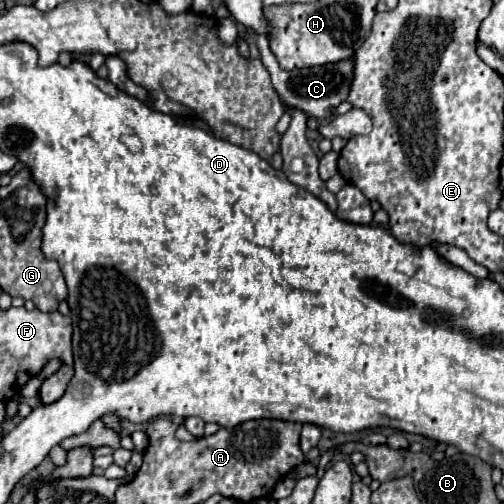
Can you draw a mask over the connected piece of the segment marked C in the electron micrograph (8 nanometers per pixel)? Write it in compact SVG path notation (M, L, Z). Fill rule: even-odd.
M246 29L246 35L256 43L262 63L268 69L268 73L272 75L272 85L276 89L276 93L282 97L284 105L290 109L300 109L306 115L324 119L330 117L336 109L336 105L340 105L342 101L346 101L348 97L348 89L350 89L350 81L352 81L352 59L348 61L340 61L340 63L330 63L330 65L322 65L322 67L310 67L310 69L296 69L296 71L284 71L274 53L268 47L268 39L262 33L256 33L252 29Z

